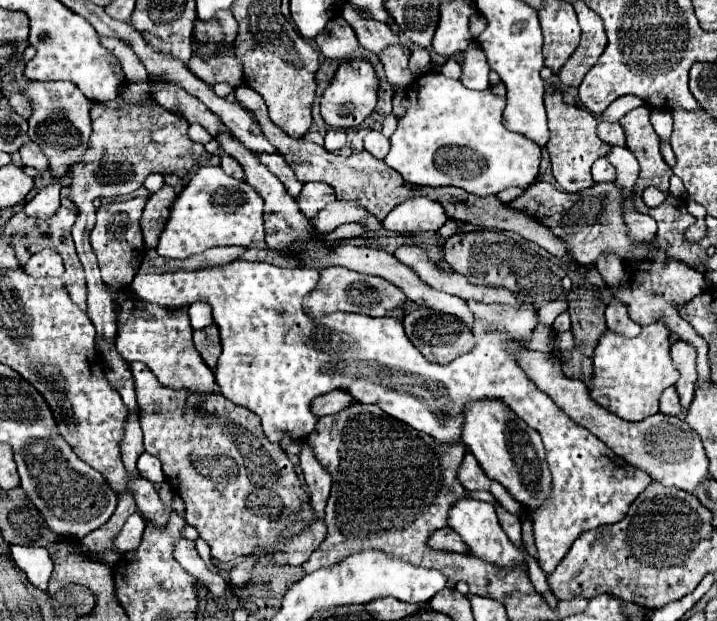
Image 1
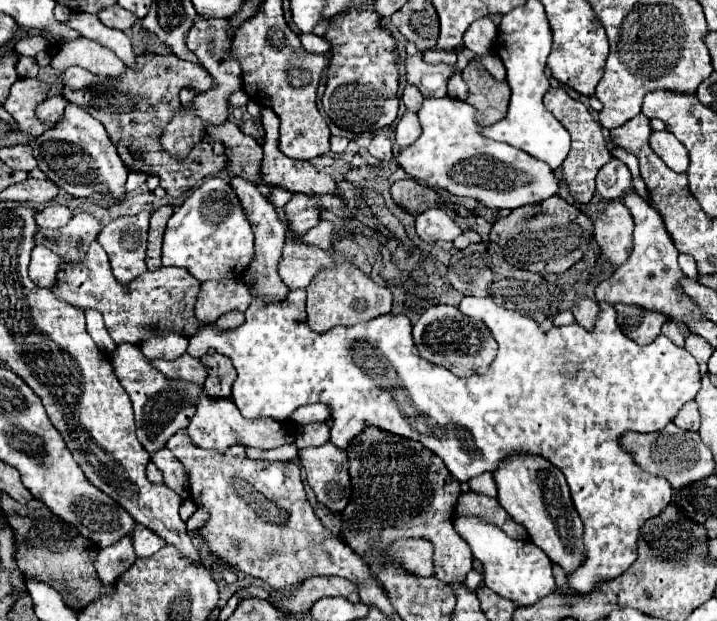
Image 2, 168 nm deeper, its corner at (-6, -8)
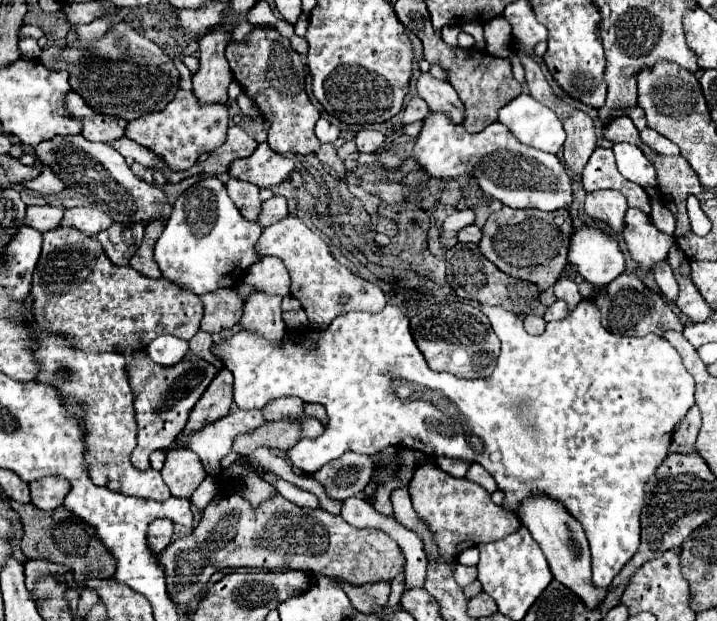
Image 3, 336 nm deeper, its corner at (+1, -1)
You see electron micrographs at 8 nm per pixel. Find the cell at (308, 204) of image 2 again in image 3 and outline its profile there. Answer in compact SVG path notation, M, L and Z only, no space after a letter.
M271 197L269 201L261 203L261 213L259 213L259 225L261 227L269 227L277 221L281 221L283 217L287 217L287 201L285 197Z

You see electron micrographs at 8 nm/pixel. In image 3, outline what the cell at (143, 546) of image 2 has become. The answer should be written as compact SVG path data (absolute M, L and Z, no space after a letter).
M155 519L149 525L149 547L155 553L161 553L161 549L167 549L173 537L173 521L171 519Z

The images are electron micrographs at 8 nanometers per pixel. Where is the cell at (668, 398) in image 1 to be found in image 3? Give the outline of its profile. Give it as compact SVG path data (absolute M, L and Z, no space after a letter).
M695 405L693 409L689 409L685 419L681 421L679 429L675 431L675 439L673 441L677 445L695 445L699 429L701 429L701 413L699 413L699 409Z

